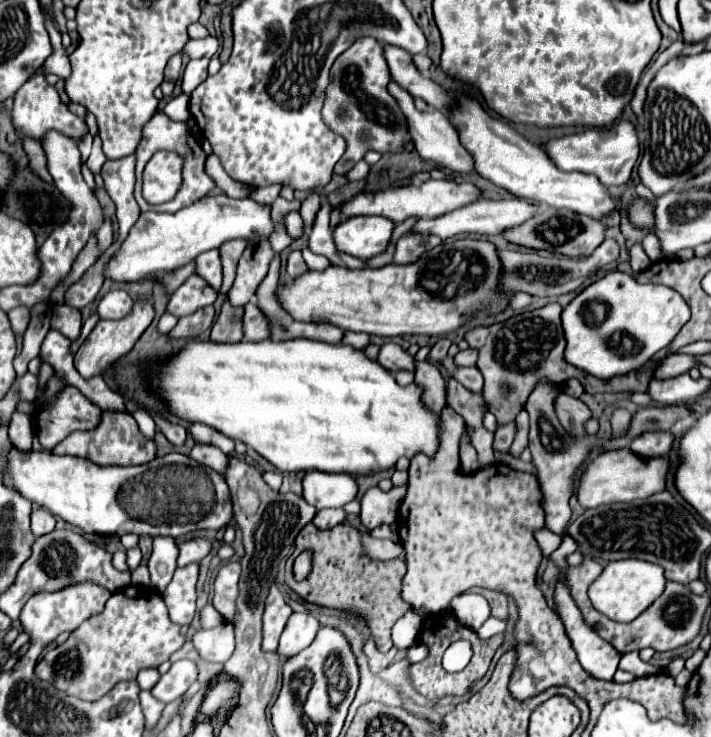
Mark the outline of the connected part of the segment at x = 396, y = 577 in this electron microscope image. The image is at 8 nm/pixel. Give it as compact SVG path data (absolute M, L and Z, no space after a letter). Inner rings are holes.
M311 522L297 534L295 538L295 552L287 560L285 568L285 584L297 592L303 600L317 604L317 606L327 606L335 610L345 610L351 612L367 622L369 628L373 628L373 638L377 644L377 650L391 650L391 628L393 624L411 608L407 602L399 598L399 586L405 574L405 562L401 558L393 558L387 562L379 560L369 560L363 556L363 548L359 542L357 528L349 526L347 522L337 524L335 528L329 530L319 530ZM311 548L313 554L313 572L307 580L297 582L293 578L291 566L293 560L299 552Z

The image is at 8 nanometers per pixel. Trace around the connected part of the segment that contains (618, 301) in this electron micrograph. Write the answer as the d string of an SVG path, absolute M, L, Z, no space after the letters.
M609 272L577 294L561 314L567 340L565 360L601 380L629 374L645 366L661 348L669 346L689 318L689 304L673 288L637 284L631 274Z

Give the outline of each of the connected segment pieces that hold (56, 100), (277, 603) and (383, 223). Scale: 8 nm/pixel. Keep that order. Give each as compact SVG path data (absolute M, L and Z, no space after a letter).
M35 74L31 76L15 94L15 104L13 104L13 112L11 112L11 120L13 126L17 128L17 132L25 132L33 138L41 138L49 128L55 128L67 136L71 136L73 140L79 140L85 132L87 132L87 124L83 122L83 118L77 118L75 114L71 114L67 110L67 106L61 102L59 92L55 86L51 86L43 74Z
M273 584L269 588L269 598L265 602L265 612L263 612L263 644L261 644L261 648L265 652L277 650L279 636L291 614L293 614L293 610L283 600L283 594L279 592L277 584Z
M353 216L335 228L333 238L337 250L367 260L389 248L393 228L395 224L383 216Z

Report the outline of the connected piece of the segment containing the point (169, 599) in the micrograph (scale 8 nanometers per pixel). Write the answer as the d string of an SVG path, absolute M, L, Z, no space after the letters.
M189 564L185 568L177 568L173 580L163 592L163 600L169 608L169 618L175 624L189 624L195 616L195 584L197 584L199 564Z

